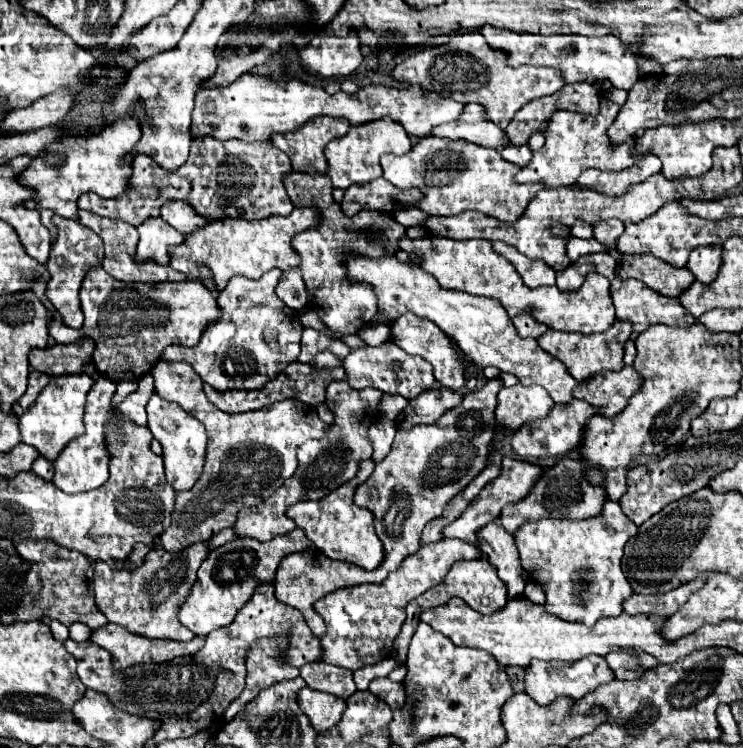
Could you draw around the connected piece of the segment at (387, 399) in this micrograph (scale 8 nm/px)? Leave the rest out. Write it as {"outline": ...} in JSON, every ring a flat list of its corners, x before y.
{"outline":[[384,396,380,410,382,410,382,416,394,420,398,416,398,412,406,406,408,406,408,398,404,398,404,396]]}

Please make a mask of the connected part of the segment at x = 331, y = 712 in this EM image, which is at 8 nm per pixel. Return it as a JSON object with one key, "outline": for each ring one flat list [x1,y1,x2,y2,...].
{"outline":[[308,686,298,692,298,704,314,724,316,732,326,732,328,728,336,726,346,708,346,702,338,700,338,696,314,692]]}

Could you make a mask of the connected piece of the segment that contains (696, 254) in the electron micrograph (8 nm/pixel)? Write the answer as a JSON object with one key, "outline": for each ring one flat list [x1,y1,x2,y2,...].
{"outline":[[722,246,718,248,694,248,686,268,694,274,696,280,710,284,718,276,718,268,722,264]]}

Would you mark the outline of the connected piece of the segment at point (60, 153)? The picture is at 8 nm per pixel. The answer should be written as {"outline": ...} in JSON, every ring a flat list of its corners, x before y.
{"outline":[[128,116,100,128,88,138,66,138,58,144,48,146,18,176,24,186,36,190,36,194,32,196,32,200,26,202,26,206,36,210,50,208,64,218,76,218,76,200,80,194,94,192,102,198,116,198,118,194,126,192,126,188,130,188,128,180,132,172,132,160,128,160,126,156,132,152,134,144,138,144,140,136,142,130,138,128,138,120]]}

